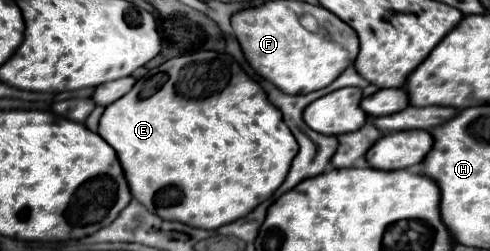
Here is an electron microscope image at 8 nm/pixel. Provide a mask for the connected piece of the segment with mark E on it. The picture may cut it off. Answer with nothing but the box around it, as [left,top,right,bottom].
[97,67,297,229]

